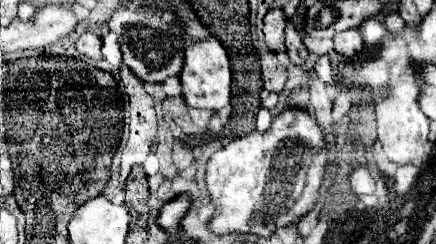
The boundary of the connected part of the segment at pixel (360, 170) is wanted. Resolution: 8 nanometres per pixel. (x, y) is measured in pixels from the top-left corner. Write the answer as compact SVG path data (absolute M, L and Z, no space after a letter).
M358 165L348 173L350 179L350 187L356 193L374 193L374 179L370 175L370 171L366 169L366 165Z

